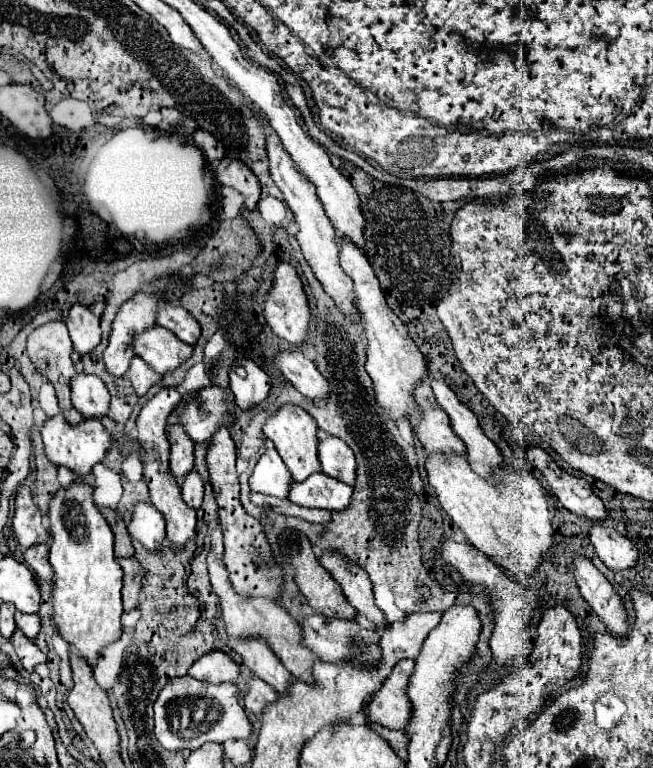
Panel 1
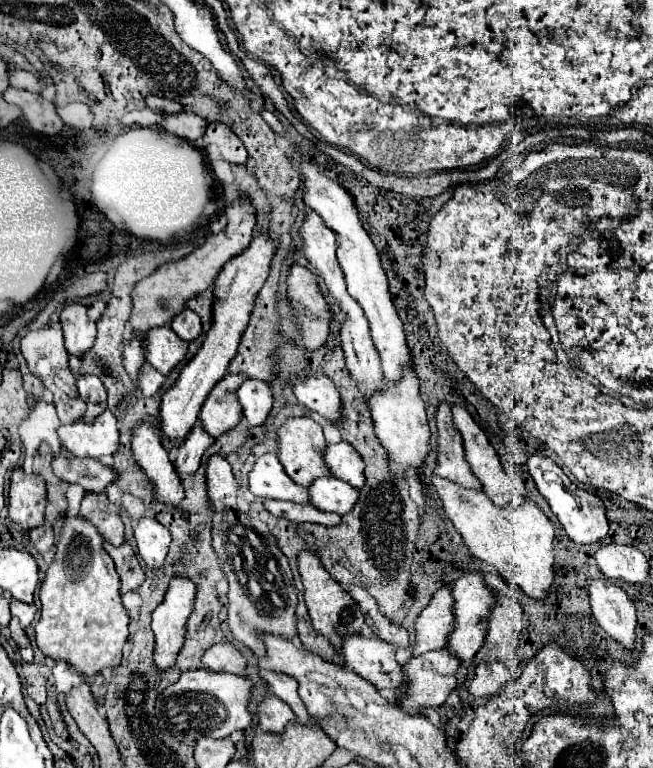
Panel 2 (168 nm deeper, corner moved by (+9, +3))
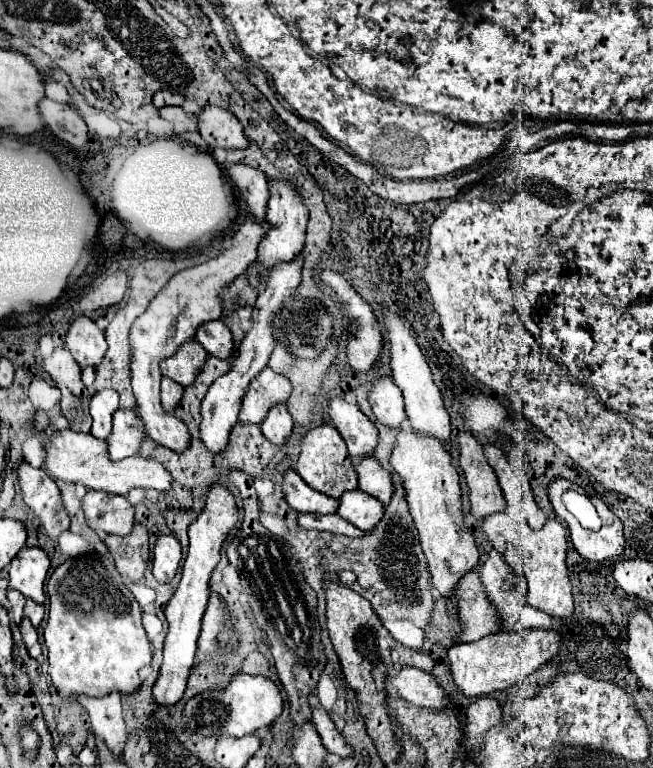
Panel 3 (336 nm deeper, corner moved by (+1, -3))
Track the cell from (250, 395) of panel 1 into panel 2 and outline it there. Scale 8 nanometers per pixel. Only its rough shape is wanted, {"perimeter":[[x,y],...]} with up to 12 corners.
{"perimeter":[[250,379],[238,389],[252,427],[268,419],[274,405],[270,387]]}

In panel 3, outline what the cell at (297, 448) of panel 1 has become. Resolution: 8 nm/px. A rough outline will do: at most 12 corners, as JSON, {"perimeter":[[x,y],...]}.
{"perimeter":[[332,425],[310,429],[294,469],[338,499],[358,487],[346,443]]}

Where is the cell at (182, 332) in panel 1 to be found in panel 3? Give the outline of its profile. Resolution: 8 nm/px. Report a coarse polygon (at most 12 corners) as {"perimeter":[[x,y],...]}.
{"perimeter":[[206,321],[194,339],[210,353],[228,357],[232,333],[226,325]]}

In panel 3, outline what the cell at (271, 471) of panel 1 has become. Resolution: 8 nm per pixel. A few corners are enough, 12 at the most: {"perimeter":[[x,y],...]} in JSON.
{"perimeter":[[294,469],[284,473],[284,501],[298,513],[336,513],[338,499],[308,487]]}

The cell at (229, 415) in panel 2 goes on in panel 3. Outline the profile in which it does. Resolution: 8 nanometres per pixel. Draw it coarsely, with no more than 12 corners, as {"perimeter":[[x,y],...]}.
{"perimeter":[[266,367],[242,397],[238,421],[262,423],[290,381]]}

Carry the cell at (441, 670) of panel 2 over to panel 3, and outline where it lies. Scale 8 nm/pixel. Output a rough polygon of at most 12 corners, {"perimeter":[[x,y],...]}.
{"perimeter":[[554,629],[498,631],[452,645],[444,663],[464,697],[506,689],[560,647]]}

